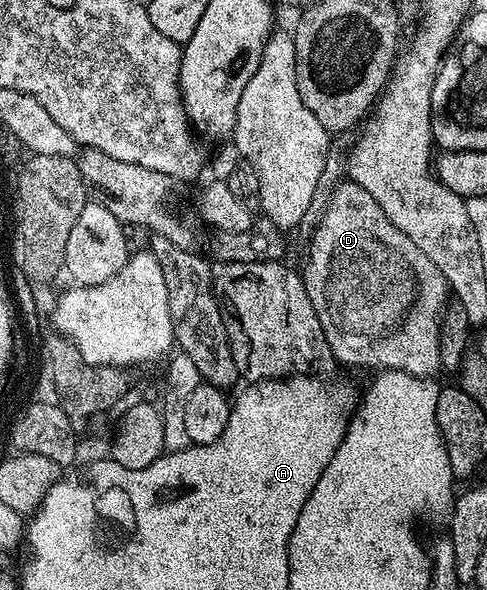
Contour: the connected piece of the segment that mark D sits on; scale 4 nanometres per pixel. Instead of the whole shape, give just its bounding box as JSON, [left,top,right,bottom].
[300,181,448,379]

